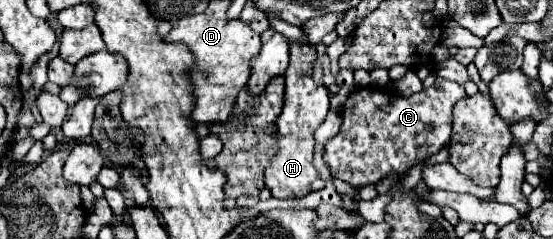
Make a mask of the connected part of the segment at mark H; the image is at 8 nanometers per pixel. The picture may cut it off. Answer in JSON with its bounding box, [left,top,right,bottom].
[265,39,329,199]

